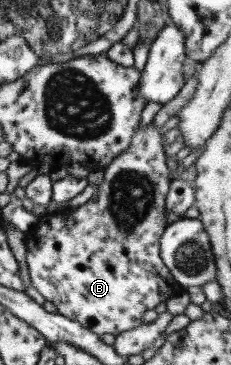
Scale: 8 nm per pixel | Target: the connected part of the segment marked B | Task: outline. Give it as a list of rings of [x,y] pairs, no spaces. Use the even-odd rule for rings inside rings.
[[[154,121],[146,125],[145,129],[137,127],[134,131],[130,145],[126,147],[126,151],[122,151],[103,168],[102,180],[96,186],[92,197],[87,203],[74,208],[69,214],[55,213],[50,218],[41,218],[24,236],[24,245],[26,246],[25,261],[27,265],[28,277],[30,285],[44,297],[44,301],[50,301],[56,307],[56,312],[64,317],[78,322],[82,327],[90,329],[96,335],[110,333],[118,335],[118,333],[132,329],[142,323],[141,317],[144,311],[154,309],[156,305],[165,303],[175,293],[183,291],[182,287],[174,281],[168,268],[159,256],[159,239],[162,231],[167,226],[165,198],[171,180],[168,179],[168,171],[166,169],[164,150],[162,150],[161,135],[156,130]]]

